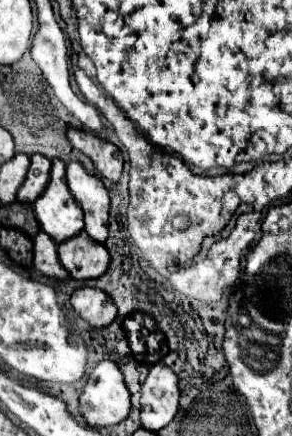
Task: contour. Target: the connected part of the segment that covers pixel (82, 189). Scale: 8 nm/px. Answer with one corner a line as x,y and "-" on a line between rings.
70,162
66,166
66,180
72,196
84,212
86,232
96,242
104,242
108,238
108,210
110,198
104,184
90,176
80,162

